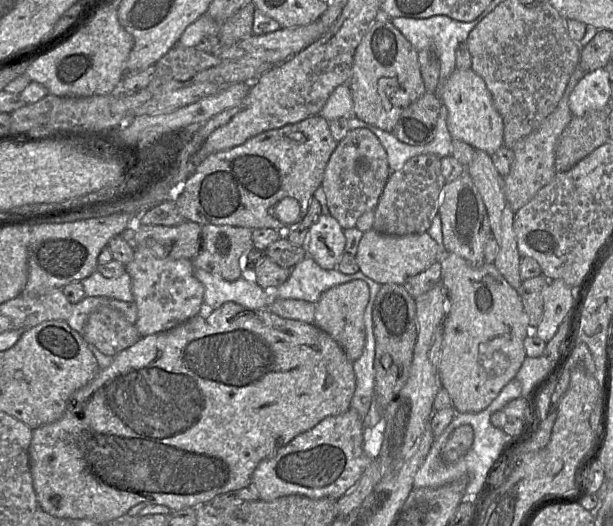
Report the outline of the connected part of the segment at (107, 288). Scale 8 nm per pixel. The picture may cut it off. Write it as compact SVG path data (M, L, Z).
M95 271L81 283L86 297L107 297L123 302L128 302L131 297L131 279L126 272L115 278L105 278Z

